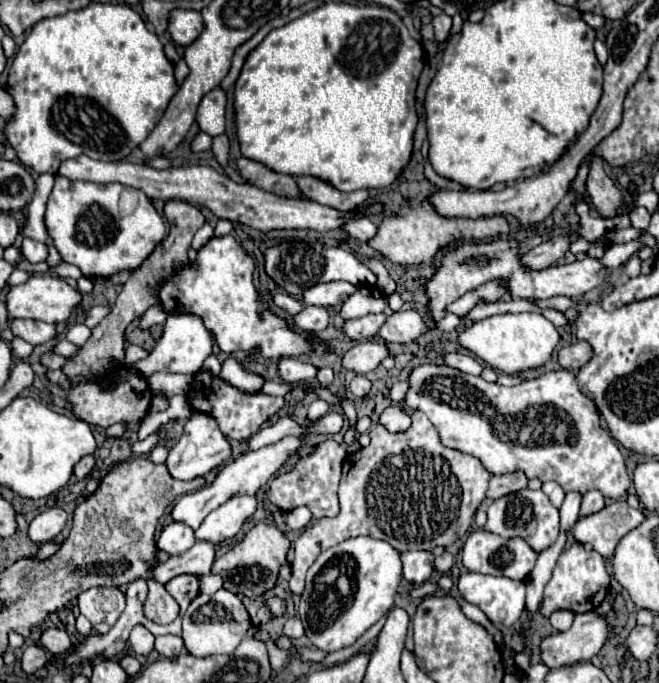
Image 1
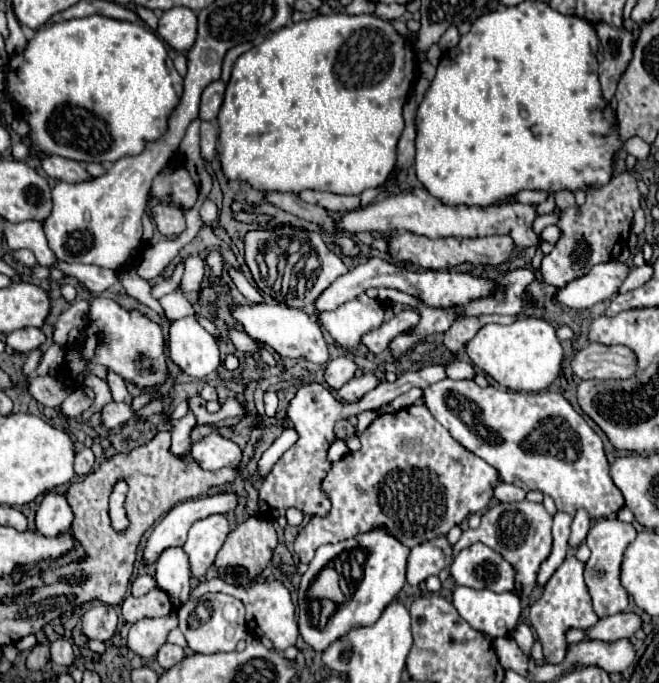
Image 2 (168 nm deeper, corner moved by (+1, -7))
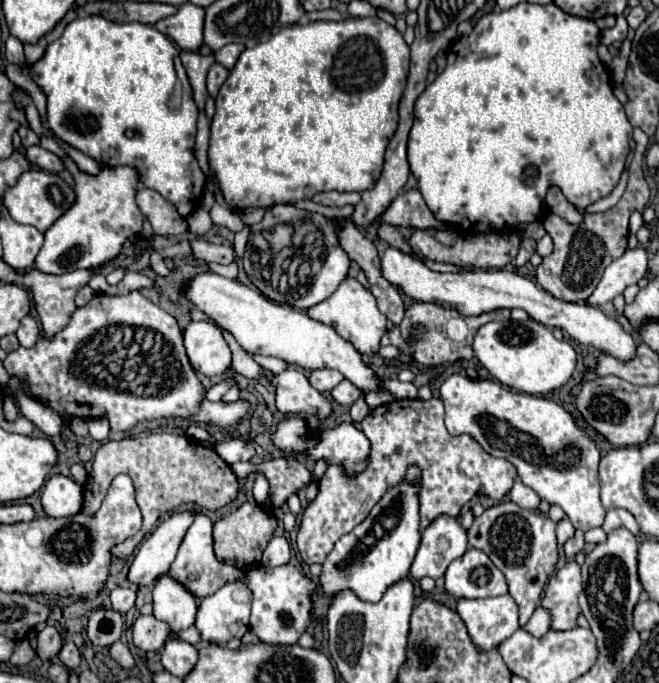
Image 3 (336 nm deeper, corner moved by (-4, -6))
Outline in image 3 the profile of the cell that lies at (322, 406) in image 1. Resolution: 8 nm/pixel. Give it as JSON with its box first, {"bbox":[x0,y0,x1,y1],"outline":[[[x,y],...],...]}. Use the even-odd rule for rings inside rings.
{"bbox":[254,474,268,504],"outline":[[[258,474],[256,476],[256,482],[254,482],[254,498],[258,504],[268,504],[268,480],[264,474]]]}

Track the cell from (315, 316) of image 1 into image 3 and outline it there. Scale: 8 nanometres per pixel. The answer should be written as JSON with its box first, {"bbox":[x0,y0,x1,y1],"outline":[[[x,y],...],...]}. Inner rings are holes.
{"bbox":[186,272,380,392],"outline":[[[214,272],[196,276],[186,296],[190,298],[190,302],[194,302],[196,308],[210,314],[220,328],[232,332],[232,336],[246,352],[276,356],[288,364],[296,364],[306,370],[336,368],[344,374],[346,380],[356,384],[362,392],[380,388],[376,374],[362,362],[360,352],[356,352],[356,348],[350,342],[340,338],[334,328],[312,320],[306,312],[294,310],[288,304],[274,302],[266,298],[262,292],[240,284],[238,280],[228,280]]]}

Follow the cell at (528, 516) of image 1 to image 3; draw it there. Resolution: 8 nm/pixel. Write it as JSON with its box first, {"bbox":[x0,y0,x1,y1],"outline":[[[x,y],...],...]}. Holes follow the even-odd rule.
{"bbox":[468,502,558,628],"outline":[[[502,502],[498,506],[486,508],[482,516],[473,521],[468,533],[471,547],[478,548],[492,558],[494,564],[506,574],[510,596],[516,600],[520,608],[520,626],[524,628],[538,608],[542,598],[542,590],[556,568],[558,560],[558,544],[556,544],[556,524],[548,518],[548,514],[540,510],[522,510],[514,502]],[[504,524],[504,534],[498,532]],[[506,538],[506,542],[502,540]]]}

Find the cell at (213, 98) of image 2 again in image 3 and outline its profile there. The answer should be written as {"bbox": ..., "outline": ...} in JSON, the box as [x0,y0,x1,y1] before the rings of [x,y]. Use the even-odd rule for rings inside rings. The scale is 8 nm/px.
{"bbox":[208,64,228,98],"outline":[[[212,64],[212,68],[208,70],[208,92],[212,98],[218,96],[218,90],[226,82],[226,78],[228,78],[228,70],[220,64]]]}

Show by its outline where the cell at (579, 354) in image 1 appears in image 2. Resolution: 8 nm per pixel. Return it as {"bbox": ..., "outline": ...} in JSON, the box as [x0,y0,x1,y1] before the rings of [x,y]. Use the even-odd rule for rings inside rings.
{"bbox":[571,343,637,379],"outline":[[[591,343],[577,351],[571,361],[573,373],[581,379],[627,379],[637,371],[635,353],[625,345]]]}

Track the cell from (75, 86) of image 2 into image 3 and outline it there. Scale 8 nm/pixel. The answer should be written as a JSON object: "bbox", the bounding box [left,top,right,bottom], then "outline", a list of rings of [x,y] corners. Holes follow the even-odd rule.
{"bbox":[30,14,206,218],"outline":[[[96,14],[72,20],[64,28],[62,36],[48,44],[44,56],[30,64],[30,76],[48,98],[48,130],[56,138],[72,148],[78,148],[100,164],[136,166],[142,174],[144,186],[170,200],[180,216],[186,218],[196,210],[196,204],[202,198],[206,176],[194,158],[198,110],[192,96],[184,96],[180,108],[168,106],[176,84],[176,54],[176,46],[152,26],[140,22],[118,24]],[[130,130],[134,130],[136,136],[130,138]]]}

